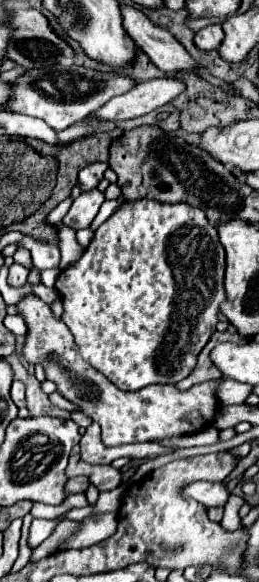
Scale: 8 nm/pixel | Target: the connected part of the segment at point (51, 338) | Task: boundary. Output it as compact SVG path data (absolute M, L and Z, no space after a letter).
M28 295L18 303L18 309L22 311L22 317L28 325L24 359L32 365L44 365L46 377L58 385L58 391L68 401L78 405L84 415L100 423L104 445L144 443L176 435L194 435L214 425L214 419L220 409L214 393L224 379L200 383L188 391L178 391L172 385L152 385L134 393L124 393L80 357L80 351L66 323L62 319L56 319L44 301L34 295Z

